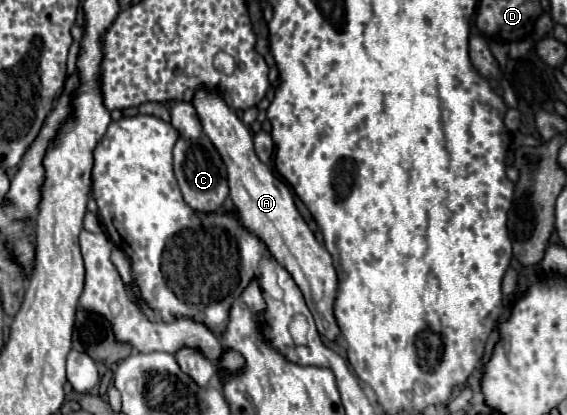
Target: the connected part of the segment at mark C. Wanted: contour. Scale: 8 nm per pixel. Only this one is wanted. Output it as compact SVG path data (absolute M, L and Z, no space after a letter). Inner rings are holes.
M201 135L199 139L179 139L175 143L173 171L175 171L175 179L179 183L183 199L189 207L193 207L193 211L213 213L223 205L223 201L229 195L227 171L221 161L221 155L217 153L215 145L205 135Z

